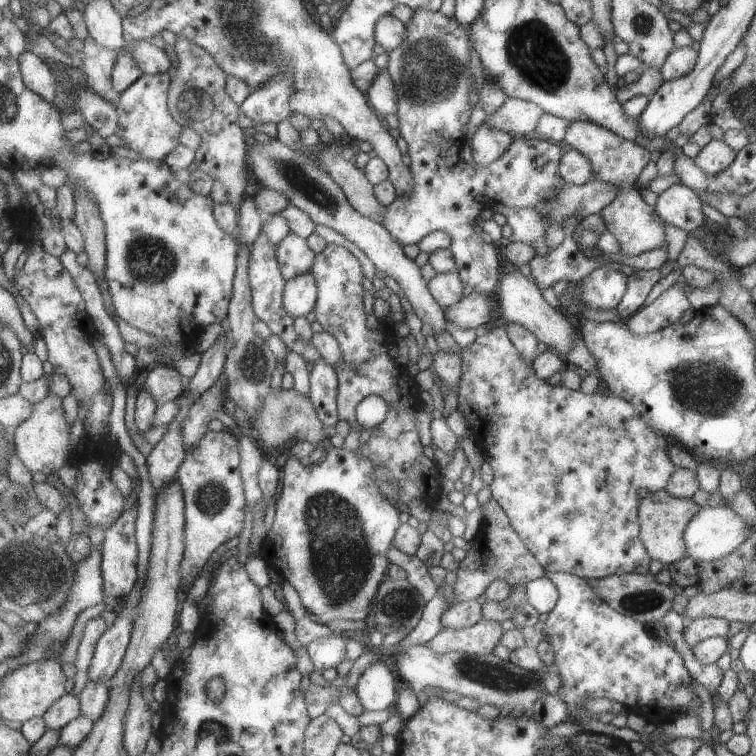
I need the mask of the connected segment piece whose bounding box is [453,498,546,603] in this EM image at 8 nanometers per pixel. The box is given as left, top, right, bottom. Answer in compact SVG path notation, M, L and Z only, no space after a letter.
M493 498L480 506L483 516L476 538L471 542L470 550L459 562L457 580L453 585L454 603L474 600L483 594L494 580L504 580L509 586L520 586L528 581L544 577L545 569L526 544L520 540L520 535L512 528L505 510Z

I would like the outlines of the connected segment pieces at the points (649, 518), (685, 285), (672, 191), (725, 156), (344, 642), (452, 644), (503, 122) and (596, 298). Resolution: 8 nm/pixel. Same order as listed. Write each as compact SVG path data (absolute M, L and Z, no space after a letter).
M666 489L648 493L648 496L640 500L640 538L652 560L660 560L667 566L688 558L684 544L684 528L700 512L700 507L691 498L674 498Z
M681 279L679 283L660 294L649 306L643 306L629 317L626 322L630 330L636 336L644 336L678 322L682 314L691 307L686 292L692 289L688 282Z
M680 182L659 194L655 210L663 222L689 233L702 224L702 205L699 194Z
M712 139L701 148L694 159L696 166L702 168L706 174L720 174L734 162L737 152L732 150L724 140Z
M336 635L318 638L308 647L308 652L316 669L321 672L335 670L348 658L349 635Z
M482 619L472 626L456 630L454 630L454 628L443 628L432 640L430 640L430 642L426 643L426 646L438 653L456 651L472 656L489 655L492 654L494 648L500 644L500 640L502 640L502 636L504 636L504 631L500 622Z
M507 98L506 102L483 121L488 128L509 132L516 137L525 137L536 131L538 120L544 116L544 110L533 102Z
M616 263L602 264L582 279L582 302L600 310L617 308L626 292L628 279L628 276L618 272Z

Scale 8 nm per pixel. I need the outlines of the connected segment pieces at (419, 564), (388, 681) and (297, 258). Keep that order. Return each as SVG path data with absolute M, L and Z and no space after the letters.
M393 542L386 558L390 560L391 564L397 564L406 571L407 579L416 590L420 591L426 602L437 595L438 586L430 576L429 568L417 555L408 555L402 552L399 548L396 548Z
M382 660L368 668L356 691L356 697L367 710L385 710L392 702L397 702L398 698L396 678Z
M293 232L278 248L280 266L288 281L313 272L319 254L311 247L309 239Z

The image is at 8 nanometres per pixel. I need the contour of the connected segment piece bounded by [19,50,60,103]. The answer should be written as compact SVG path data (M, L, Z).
M26 50L19 61L23 68L24 78L34 92L40 93L48 102L55 103L58 98L58 78L48 61L42 60L38 54Z

